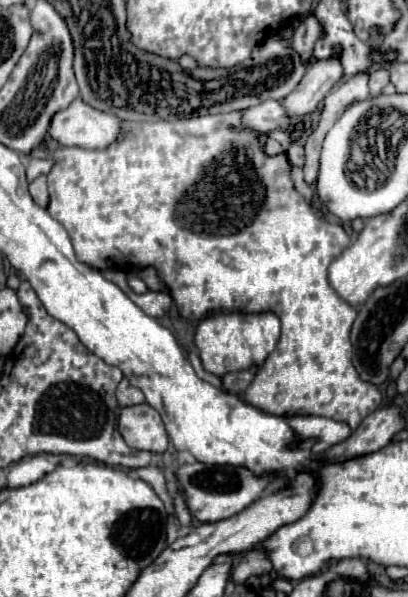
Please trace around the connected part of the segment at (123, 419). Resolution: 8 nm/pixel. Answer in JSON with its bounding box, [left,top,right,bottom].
[117,404,169,454]

